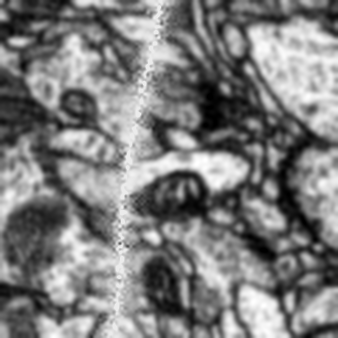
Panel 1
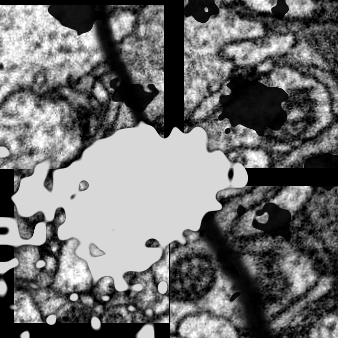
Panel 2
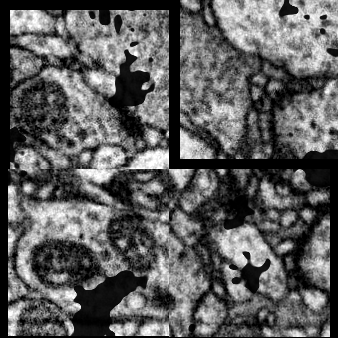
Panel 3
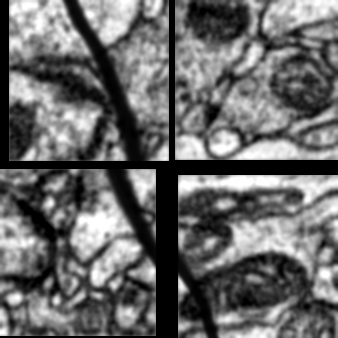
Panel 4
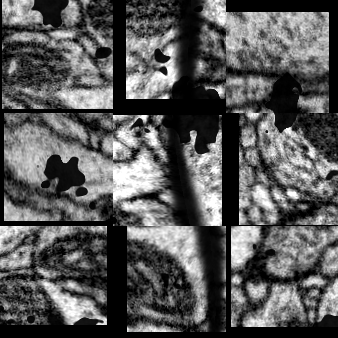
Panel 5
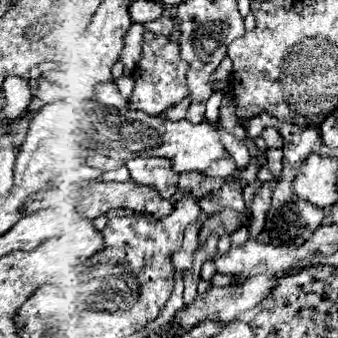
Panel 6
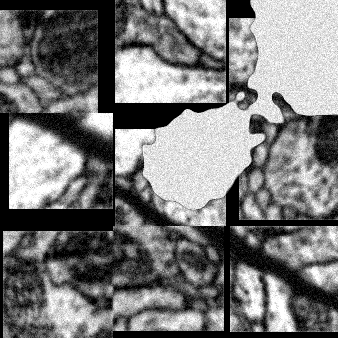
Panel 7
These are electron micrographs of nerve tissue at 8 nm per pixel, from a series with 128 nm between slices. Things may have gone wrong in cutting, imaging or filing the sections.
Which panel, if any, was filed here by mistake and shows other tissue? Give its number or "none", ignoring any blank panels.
6

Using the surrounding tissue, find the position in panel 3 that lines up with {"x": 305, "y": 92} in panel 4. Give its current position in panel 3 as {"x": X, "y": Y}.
{"x": 35, "y": 107}

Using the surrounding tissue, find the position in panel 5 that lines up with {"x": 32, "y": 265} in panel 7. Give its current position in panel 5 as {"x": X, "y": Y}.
{"x": 28, "y": 263}

